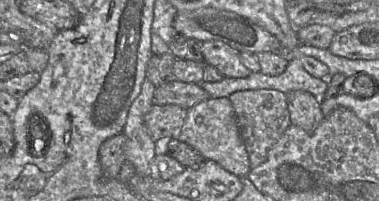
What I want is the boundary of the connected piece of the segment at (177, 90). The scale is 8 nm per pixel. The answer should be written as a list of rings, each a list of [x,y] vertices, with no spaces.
[[[175,80],[155,89],[153,104],[172,104],[190,109],[209,98],[208,93],[201,87],[201,84],[185,83]]]

